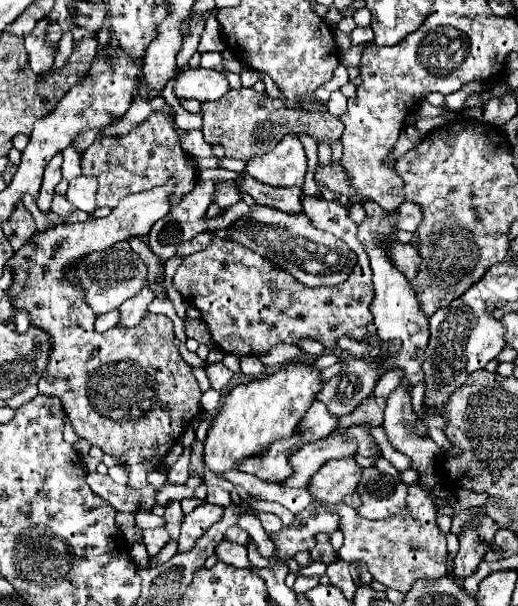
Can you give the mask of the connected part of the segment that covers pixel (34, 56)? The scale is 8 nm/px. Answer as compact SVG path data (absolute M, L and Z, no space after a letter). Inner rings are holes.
M41 19L31 31L31 35L25 37L25 49L27 49L27 57L29 57L29 65L33 73L47 71L55 59L55 55L51 55L51 51L47 51L43 43L45 33L47 33L47 19Z

